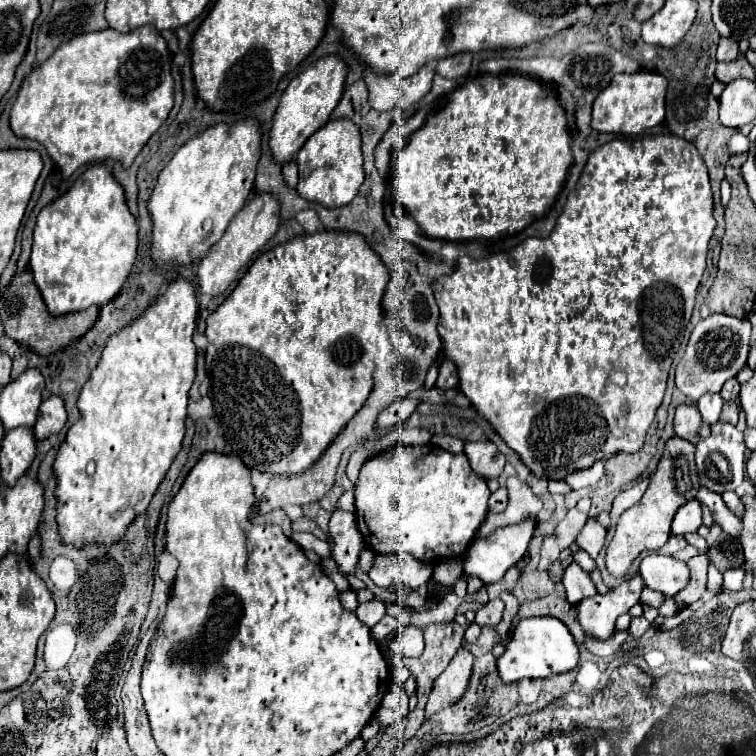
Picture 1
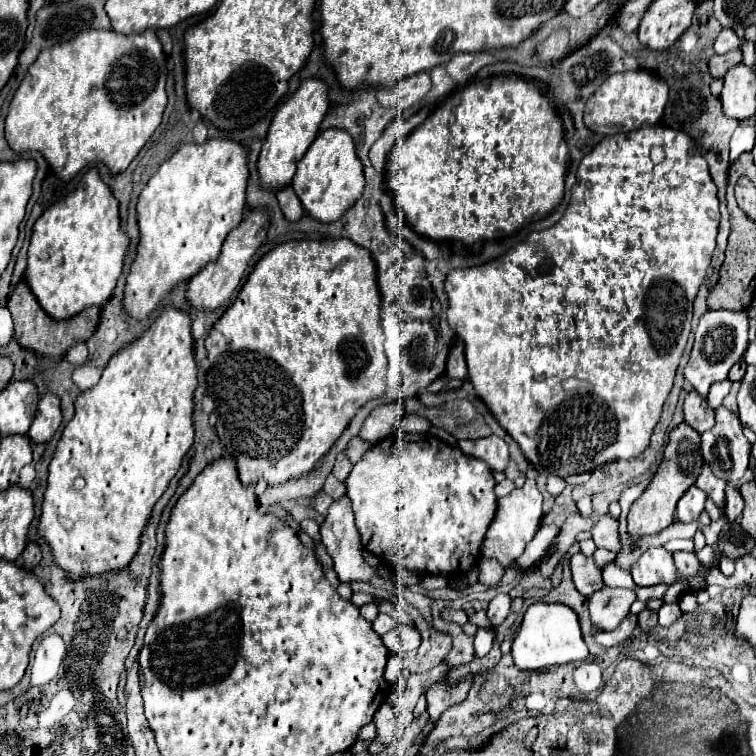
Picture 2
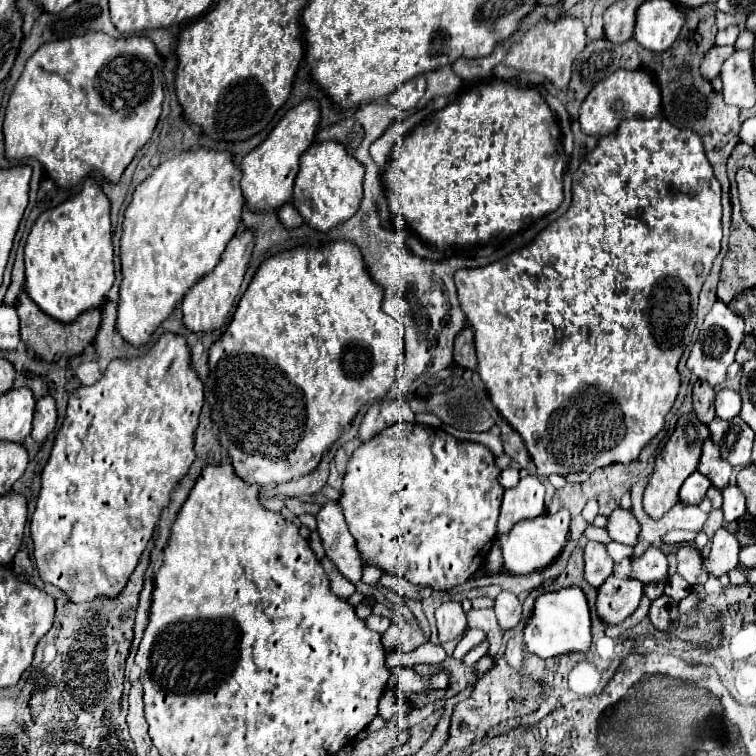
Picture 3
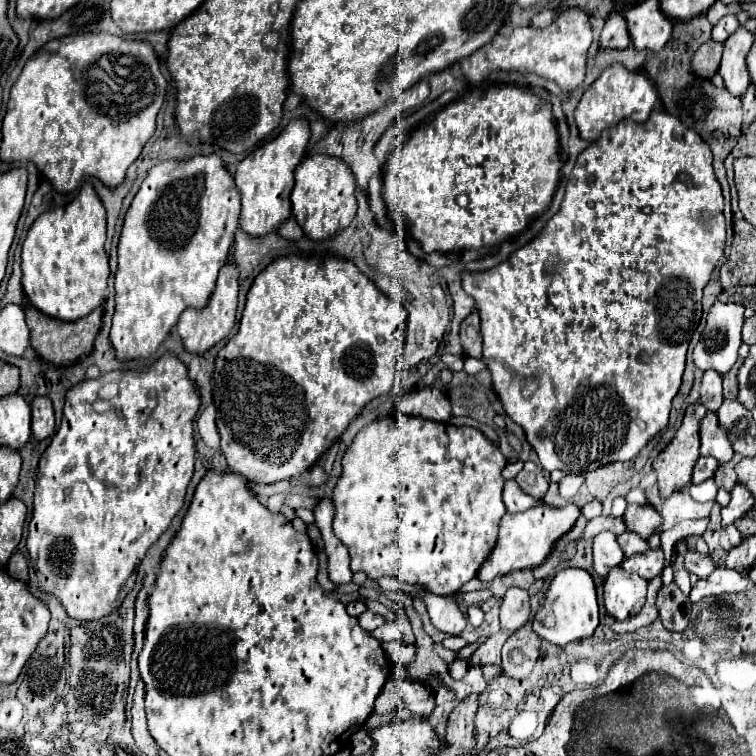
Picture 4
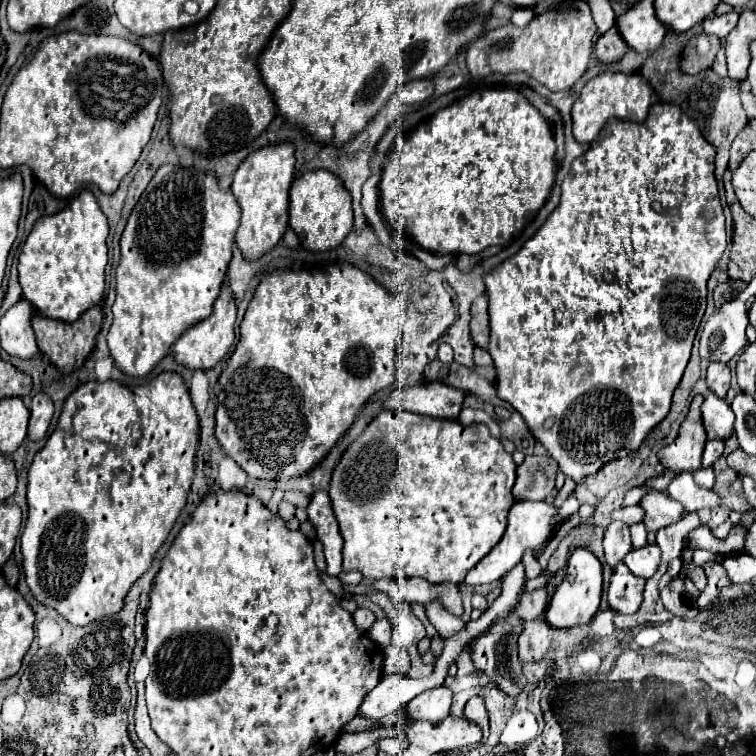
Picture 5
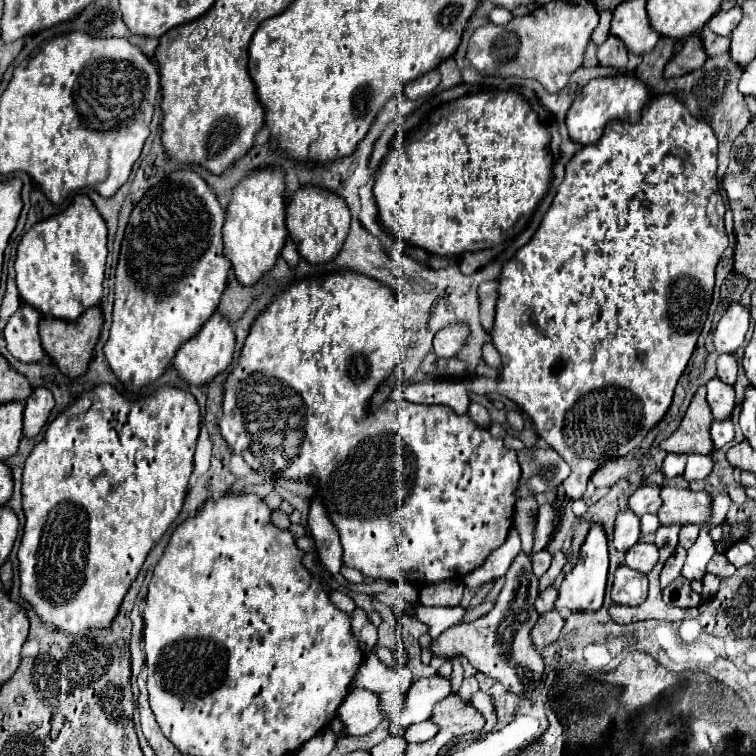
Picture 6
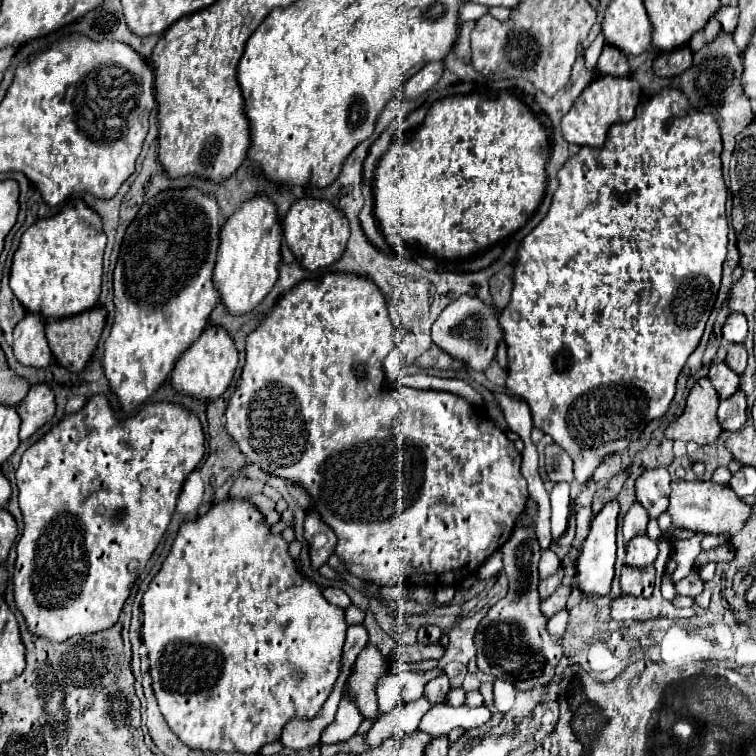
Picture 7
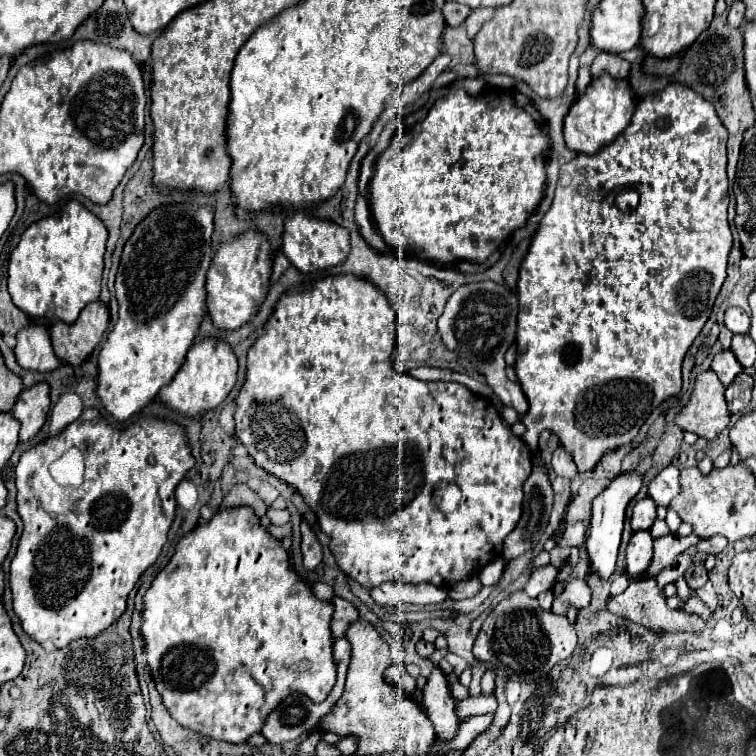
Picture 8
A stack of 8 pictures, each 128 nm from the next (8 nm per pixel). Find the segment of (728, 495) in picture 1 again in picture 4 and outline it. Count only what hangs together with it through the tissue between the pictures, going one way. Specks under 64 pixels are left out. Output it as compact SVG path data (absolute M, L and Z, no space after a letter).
M736 484L730 492L730 504L721 509L722 526L728 526L734 520L742 518L752 508L752 504L754 496L742 484Z

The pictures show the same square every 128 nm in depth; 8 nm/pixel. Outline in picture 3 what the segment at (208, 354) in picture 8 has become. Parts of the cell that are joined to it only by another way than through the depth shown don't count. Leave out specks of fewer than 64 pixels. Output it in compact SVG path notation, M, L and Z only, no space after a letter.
M248 230L244 232L236 232L236 236L228 242L222 262L202 280L198 280L188 294L182 300L182 312L184 312L184 324L188 330L192 332L206 332L206 330L214 330L220 328L226 322L226 316L230 314L238 292L240 292L240 284L242 278L246 274L246 266L250 262L250 254L252 254L252 234L248 234Z

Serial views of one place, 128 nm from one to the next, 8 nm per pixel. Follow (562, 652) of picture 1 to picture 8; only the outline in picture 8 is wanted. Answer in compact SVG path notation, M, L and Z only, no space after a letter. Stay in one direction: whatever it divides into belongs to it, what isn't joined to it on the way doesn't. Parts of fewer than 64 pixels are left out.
M638 470L616 476L608 488L596 496L594 506L592 506L592 520L590 520L590 528L588 528L588 538L586 538L586 552L588 552L588 562L590 562L590 570L600 578L600 580L608 580L614 574L614 566L616 566L616 556L618 556L618 548L620 548L620 536L622 536L622 526L624 526L624 512L628 502L636 496L636 492L642 486L642 476Z

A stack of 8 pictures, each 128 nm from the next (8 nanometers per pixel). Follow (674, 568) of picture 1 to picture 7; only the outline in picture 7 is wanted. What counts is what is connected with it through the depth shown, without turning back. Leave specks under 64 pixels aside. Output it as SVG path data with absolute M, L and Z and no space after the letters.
M646 536L632 538L626 546L626 564L628 566L644 568L644 566L654 564L656 558L658 558L658 544Z

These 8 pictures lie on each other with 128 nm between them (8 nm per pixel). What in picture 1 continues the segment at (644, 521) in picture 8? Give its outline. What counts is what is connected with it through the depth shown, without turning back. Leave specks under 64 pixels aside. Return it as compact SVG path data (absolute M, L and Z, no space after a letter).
M570 564L564 572L564 590L566 590L566 600L576 606L582 598L586 596L594 596L596 594L596 588L588 576L588 572L584 572L578 564Z

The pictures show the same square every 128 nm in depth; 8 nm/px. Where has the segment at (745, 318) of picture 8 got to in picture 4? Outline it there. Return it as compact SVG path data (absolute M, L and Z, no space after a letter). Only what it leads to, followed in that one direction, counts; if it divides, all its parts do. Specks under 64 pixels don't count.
M716 302L706 318L706 326L702 332L702 340L700 344L696 344L694 352L692 352L692 360L694 366L702 372L706 370L716 370L718 374L726 374L738 360L738 348L742 344L740 340L740 332L742 332L742 324L744 324L744 306L740 304L724 304L724 302Z

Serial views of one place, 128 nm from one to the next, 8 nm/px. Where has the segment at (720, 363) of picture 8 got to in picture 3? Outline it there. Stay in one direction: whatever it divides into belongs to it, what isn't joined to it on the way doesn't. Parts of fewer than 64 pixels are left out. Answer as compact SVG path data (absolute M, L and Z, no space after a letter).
M708 440L708 442L704 442L698 470L700 470L700 474L704 474L704 476L712 482L714 488L722 490L722 488L728 486L728 478L730 478L732 466L726 464L726 462L720 458L718 446L712 444L712 440Z

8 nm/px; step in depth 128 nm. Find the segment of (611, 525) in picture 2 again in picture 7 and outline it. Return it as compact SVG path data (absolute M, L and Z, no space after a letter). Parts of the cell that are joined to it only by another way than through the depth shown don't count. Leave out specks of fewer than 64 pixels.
M682 480L682 482L672 482L668 514L672 516L672 526L676 528L686 528L704 534L722 534L722 532L736 534L742 528L744 520L750 516L750 506L742 504L728 486L702 480L698 482Z

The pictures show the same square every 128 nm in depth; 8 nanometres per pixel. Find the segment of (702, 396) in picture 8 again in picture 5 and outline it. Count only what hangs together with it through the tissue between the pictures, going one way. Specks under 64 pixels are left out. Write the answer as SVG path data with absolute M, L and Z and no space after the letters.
M694 396L690 412L680 426L678 438L658 452L658 460L664 466L664 470L682 474L682 472L696 472L700 468L702 450L706 444L706 432L700 416L702 402L704 402L702 396Z

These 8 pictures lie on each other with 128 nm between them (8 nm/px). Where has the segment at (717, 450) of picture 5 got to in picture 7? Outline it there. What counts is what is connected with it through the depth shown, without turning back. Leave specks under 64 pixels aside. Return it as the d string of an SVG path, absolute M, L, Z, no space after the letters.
M736 392L736 396L720 402L718 422L724 432L738 432L744 428L744 424L746 424L746 398L742 392Z

